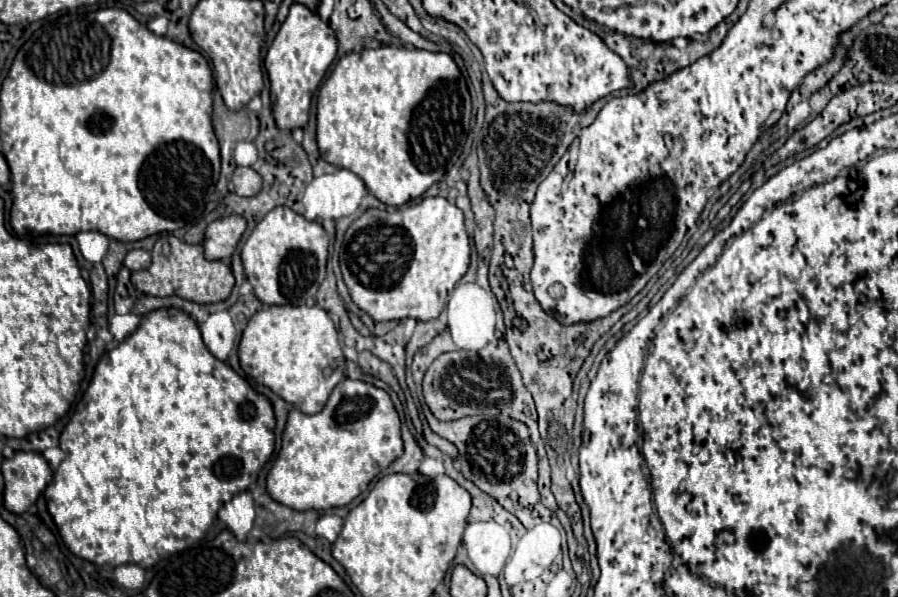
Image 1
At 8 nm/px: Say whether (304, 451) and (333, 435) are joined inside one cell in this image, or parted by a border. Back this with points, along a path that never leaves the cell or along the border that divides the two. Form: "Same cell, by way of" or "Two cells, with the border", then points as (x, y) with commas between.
Same cell, by way of (306, 451), (317, 444)

